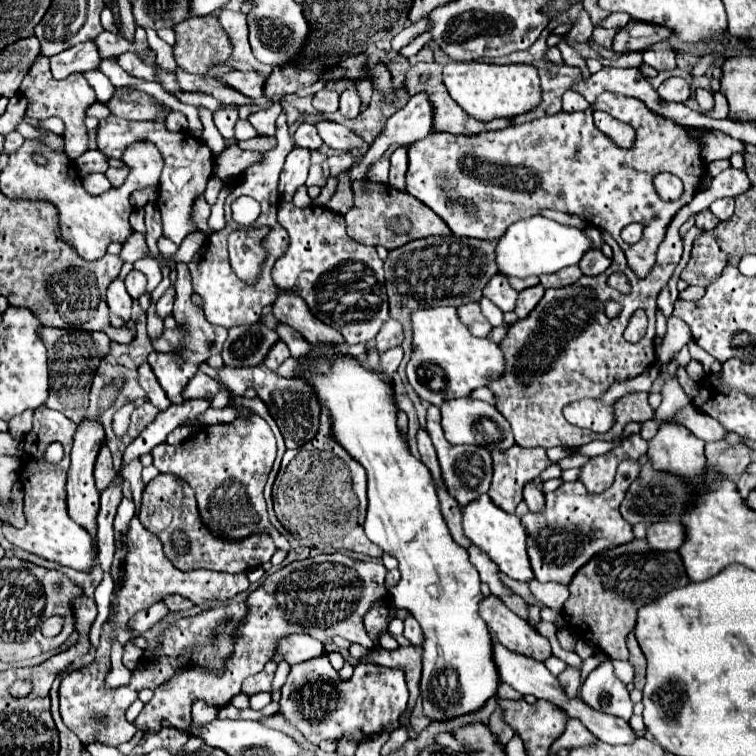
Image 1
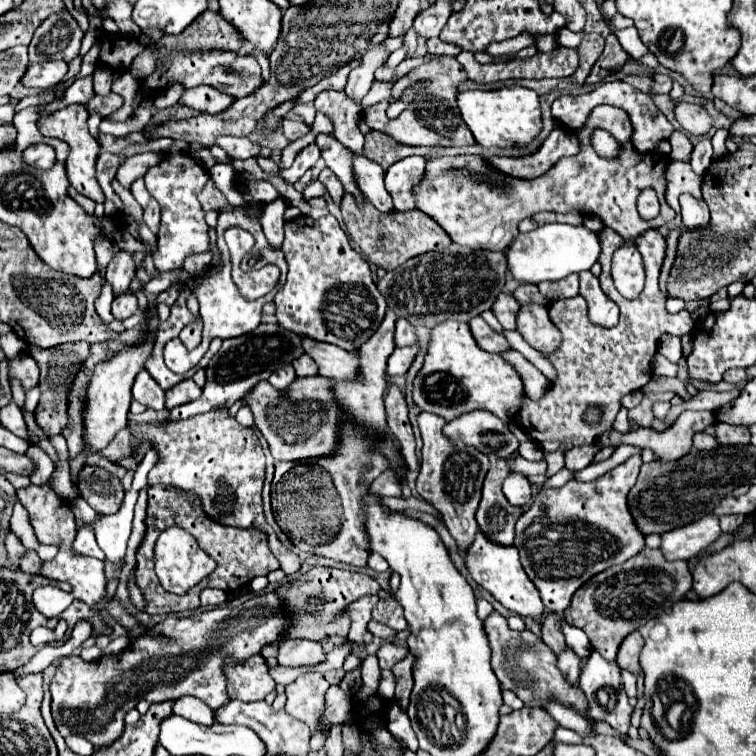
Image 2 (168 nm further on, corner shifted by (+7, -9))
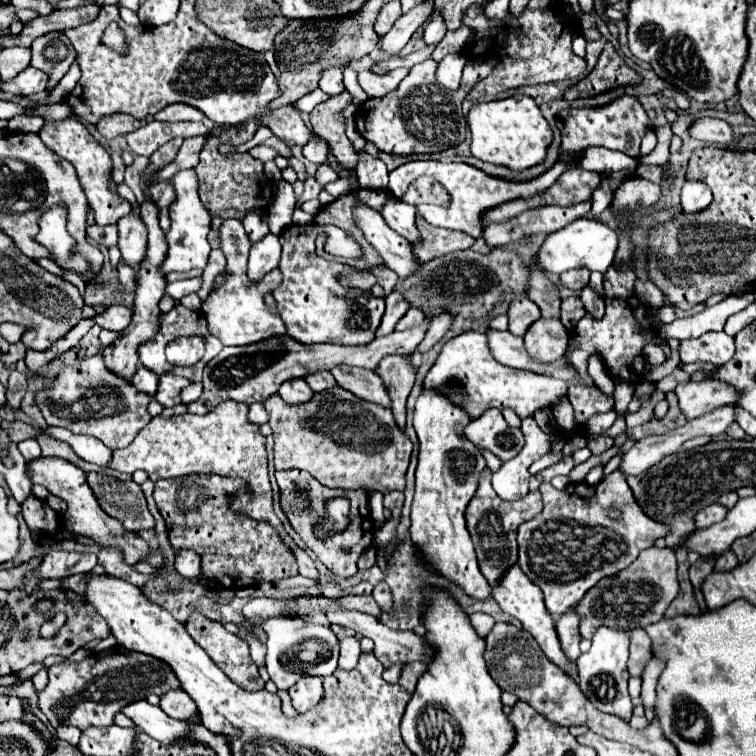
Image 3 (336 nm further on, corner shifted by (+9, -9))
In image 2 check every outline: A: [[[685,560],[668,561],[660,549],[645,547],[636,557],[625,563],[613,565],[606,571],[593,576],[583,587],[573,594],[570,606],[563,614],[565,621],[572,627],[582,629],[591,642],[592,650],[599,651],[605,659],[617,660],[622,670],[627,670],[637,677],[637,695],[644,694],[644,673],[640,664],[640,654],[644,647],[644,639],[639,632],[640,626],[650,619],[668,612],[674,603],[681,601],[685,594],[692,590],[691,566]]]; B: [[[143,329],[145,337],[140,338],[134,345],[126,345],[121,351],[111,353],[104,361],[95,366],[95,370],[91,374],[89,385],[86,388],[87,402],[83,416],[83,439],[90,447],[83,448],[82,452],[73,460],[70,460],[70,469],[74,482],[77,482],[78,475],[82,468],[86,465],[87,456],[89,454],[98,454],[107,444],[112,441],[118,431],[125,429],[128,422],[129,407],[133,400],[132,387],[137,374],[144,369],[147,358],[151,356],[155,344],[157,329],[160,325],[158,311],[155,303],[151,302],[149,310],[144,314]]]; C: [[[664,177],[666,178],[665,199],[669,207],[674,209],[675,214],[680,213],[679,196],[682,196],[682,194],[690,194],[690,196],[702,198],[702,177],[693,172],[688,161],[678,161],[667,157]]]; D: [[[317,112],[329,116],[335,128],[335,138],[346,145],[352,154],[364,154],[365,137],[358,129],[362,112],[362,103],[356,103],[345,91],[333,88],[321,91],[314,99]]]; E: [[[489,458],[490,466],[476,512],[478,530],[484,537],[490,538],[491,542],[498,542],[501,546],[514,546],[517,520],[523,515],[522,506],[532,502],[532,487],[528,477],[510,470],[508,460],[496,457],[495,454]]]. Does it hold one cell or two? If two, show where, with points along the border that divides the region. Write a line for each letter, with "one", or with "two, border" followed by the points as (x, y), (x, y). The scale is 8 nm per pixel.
A: two, border (638, 630), (633, 630), (620, 643), (616, 659)
B: one
C: one
D: one
E: two, border (512, 472), (501, 483), (502, 493), (508, 502), (521, 507)

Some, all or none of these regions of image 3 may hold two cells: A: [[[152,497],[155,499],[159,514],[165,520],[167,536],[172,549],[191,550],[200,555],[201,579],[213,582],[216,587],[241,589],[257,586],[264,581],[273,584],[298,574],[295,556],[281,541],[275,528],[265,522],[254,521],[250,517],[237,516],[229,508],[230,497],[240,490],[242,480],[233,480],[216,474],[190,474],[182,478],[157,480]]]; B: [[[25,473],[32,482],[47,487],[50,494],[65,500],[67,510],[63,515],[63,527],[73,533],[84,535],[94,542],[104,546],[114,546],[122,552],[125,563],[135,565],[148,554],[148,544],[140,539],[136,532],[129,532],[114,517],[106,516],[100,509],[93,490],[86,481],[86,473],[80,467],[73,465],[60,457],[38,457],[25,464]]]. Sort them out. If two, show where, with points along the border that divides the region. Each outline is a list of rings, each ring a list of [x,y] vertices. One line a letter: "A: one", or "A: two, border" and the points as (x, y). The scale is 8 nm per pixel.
A: one
B: one

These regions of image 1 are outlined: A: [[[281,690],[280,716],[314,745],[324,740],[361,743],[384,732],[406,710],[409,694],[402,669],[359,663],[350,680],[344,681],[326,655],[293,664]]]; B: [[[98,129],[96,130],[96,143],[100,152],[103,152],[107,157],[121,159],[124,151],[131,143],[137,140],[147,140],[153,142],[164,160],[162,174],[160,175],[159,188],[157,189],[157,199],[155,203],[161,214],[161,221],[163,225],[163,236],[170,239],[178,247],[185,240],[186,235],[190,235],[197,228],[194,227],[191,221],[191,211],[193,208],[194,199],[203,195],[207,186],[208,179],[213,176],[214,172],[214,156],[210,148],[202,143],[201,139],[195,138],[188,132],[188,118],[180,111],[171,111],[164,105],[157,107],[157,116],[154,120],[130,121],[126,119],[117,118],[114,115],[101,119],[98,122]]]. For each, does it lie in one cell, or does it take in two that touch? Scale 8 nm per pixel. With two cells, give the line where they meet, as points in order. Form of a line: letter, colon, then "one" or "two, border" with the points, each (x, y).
A: one
B: two, border (170, 110), (165, 118), (165, 125), (174, 131), (185, 130), (187, 132)

